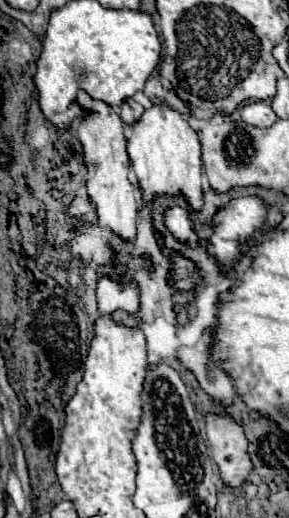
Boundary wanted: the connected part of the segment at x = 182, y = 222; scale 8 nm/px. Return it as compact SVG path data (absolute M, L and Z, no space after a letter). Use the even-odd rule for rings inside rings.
M171 208L165 212L165 226L173 232L173 236L181 242L189 242L191 246L197 244L197 236L191 228L191 220L185 208Z

